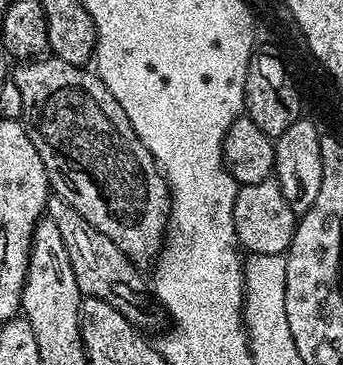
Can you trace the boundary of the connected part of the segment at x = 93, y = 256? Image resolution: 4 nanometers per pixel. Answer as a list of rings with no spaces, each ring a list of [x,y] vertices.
[[[51,194],[46,200],[45,214],[56,221],[56,229],[60,229],[60,237],[66,246],[68,261],[72,263],[72,273],[76,273],[76,285],[82,290],[83,296],[100,301],[108,301],[117,311],[122,312],[127,319],[138,321],[142,311],[138,308],[138,291],[142,281],[134,269],[131,256],[126,255],[104,233],[100,233],[72,205],[68,205],[59,195]]]

